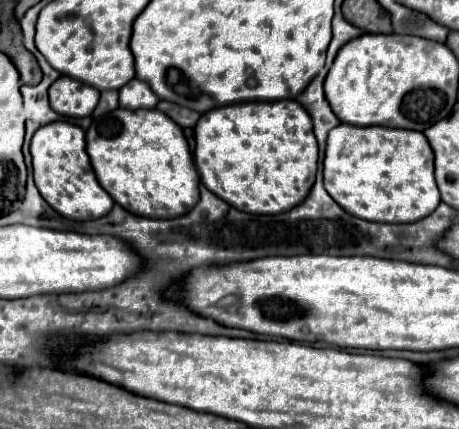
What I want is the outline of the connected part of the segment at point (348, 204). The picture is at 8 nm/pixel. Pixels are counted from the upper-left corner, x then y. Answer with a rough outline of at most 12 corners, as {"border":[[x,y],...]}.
{"border":[[341,123],[325,189],[345,211],[413,223],[441,203],[419,131]]}

